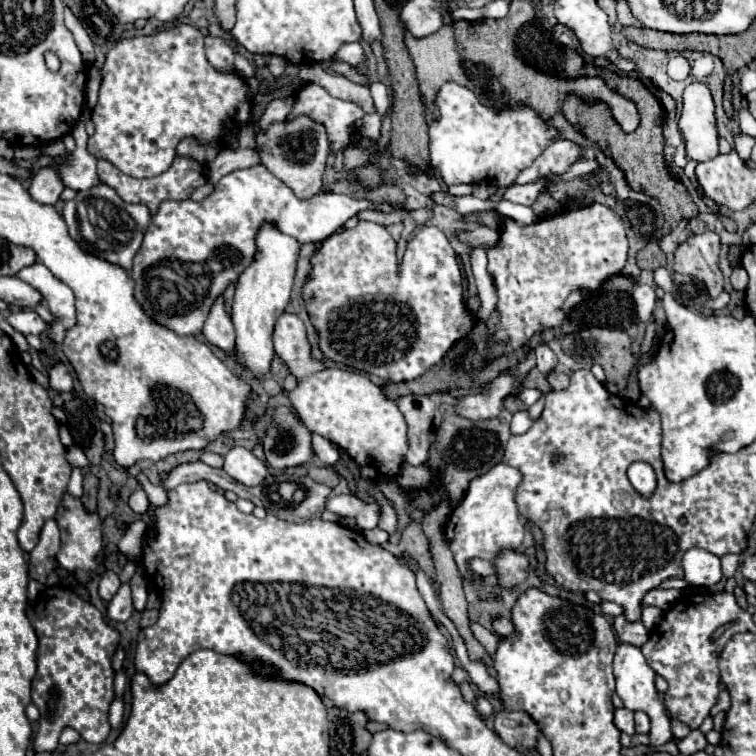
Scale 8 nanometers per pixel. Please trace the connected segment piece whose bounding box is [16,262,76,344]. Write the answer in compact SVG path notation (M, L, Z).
M42 262L20 270L16 276L42 294L42 306L46 306L54 316L54 322L48 328L48 340L54 344L62 344L66 330L70 330L76 322L72 290L64 282L60 282Z

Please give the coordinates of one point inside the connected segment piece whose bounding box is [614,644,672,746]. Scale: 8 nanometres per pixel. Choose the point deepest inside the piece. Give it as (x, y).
(634, 678)

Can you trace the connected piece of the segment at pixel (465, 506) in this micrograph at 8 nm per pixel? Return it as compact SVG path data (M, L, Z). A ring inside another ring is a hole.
M496 464L486 474L474 478L468 486L468 496L454 508L446 522L448 548L454 554L462 578L476 580L478 576L470 570L474 558L494 560L500 550L518 550L524 538L524 524L516 508L516 488L522 476L516 468Z

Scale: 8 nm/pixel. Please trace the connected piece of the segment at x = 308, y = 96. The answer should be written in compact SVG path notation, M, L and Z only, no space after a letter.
M307 83L296 92L294 110L288 120L300 114L306 114L326 126L330 146L336 152L348 144L356 128L356 120L364 116L364 110L352 102L330 96L324 88L316 84Z

